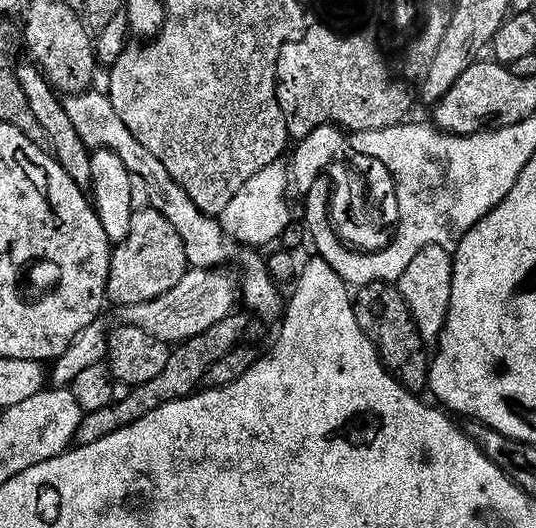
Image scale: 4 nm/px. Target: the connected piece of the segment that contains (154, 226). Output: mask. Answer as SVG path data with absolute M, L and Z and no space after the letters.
M136 210L132 216L129 236L114 247L107 285L107 302L112 307L146 304L165 296L187 274L189 267L185 244L177 236L177 228L156 210Z

